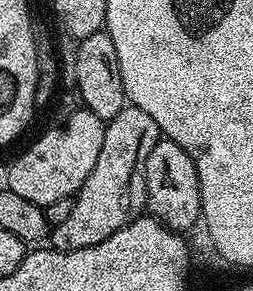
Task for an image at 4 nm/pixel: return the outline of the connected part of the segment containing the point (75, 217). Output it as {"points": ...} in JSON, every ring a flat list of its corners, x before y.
{"points":[[126,105,124,110,105,122,99,160,95,160,91,176,87,176,72,199,67,220,52,227,52,249,66,252,91,248,122,230,129,222,142,217,146,209,145,165,147,156,151,156,158,140,159,131,155,120,151,120,151,116,147,116,147,112,143,112,138,106]]}

